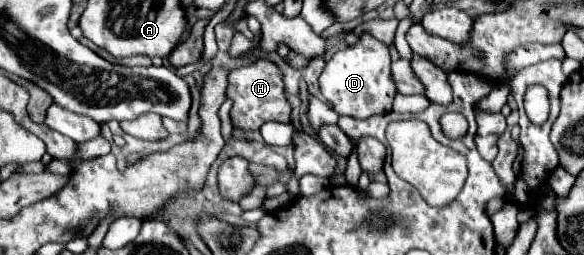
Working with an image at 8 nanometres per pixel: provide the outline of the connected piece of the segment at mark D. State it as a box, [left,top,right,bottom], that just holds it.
[320,32,398,120]

